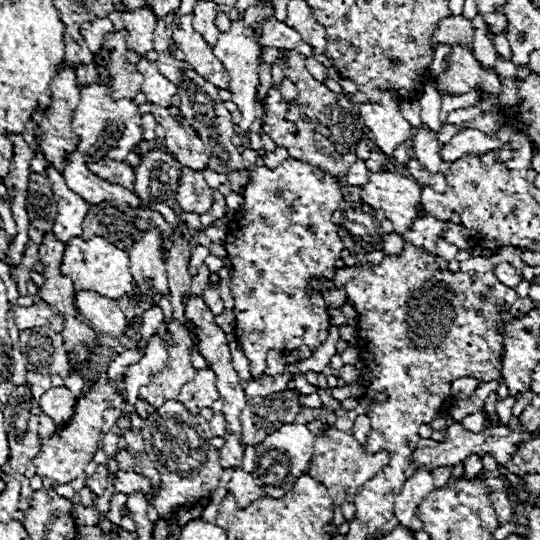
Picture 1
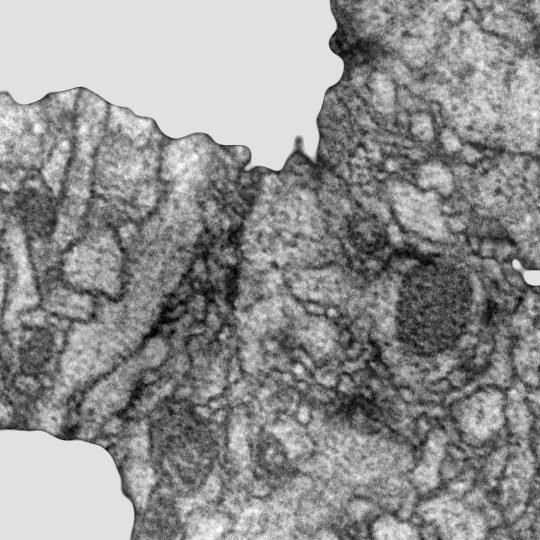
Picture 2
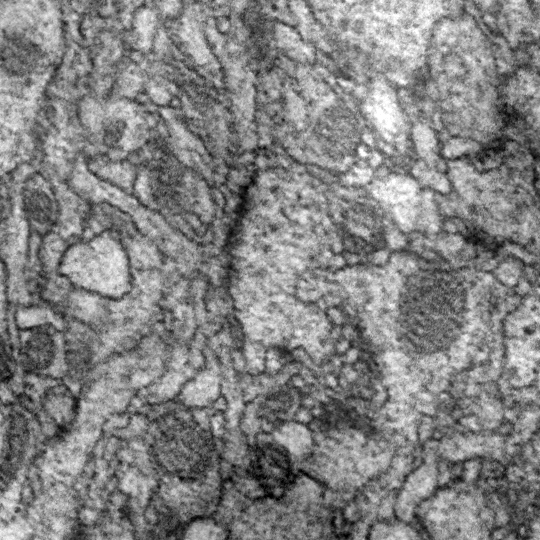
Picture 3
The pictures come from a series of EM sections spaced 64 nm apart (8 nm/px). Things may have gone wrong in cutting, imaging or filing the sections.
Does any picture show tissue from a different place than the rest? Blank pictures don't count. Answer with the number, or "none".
none

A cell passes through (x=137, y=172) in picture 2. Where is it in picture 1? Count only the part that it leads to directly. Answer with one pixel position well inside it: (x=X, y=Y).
(x=117, y=173)

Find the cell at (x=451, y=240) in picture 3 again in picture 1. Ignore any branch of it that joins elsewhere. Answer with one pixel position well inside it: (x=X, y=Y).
(x=444, y=249)

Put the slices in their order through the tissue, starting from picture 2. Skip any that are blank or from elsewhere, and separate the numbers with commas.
2, 3, 1

